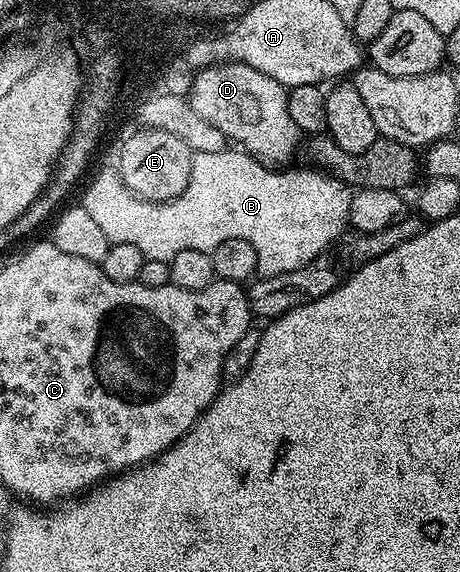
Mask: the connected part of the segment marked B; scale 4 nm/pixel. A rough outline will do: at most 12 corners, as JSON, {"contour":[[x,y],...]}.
{"contour":[[242,150],[196,152],[175,200],[103,172],[81,206],[148,260],[257,250],[289,274],[348,227],[352,189]]}

